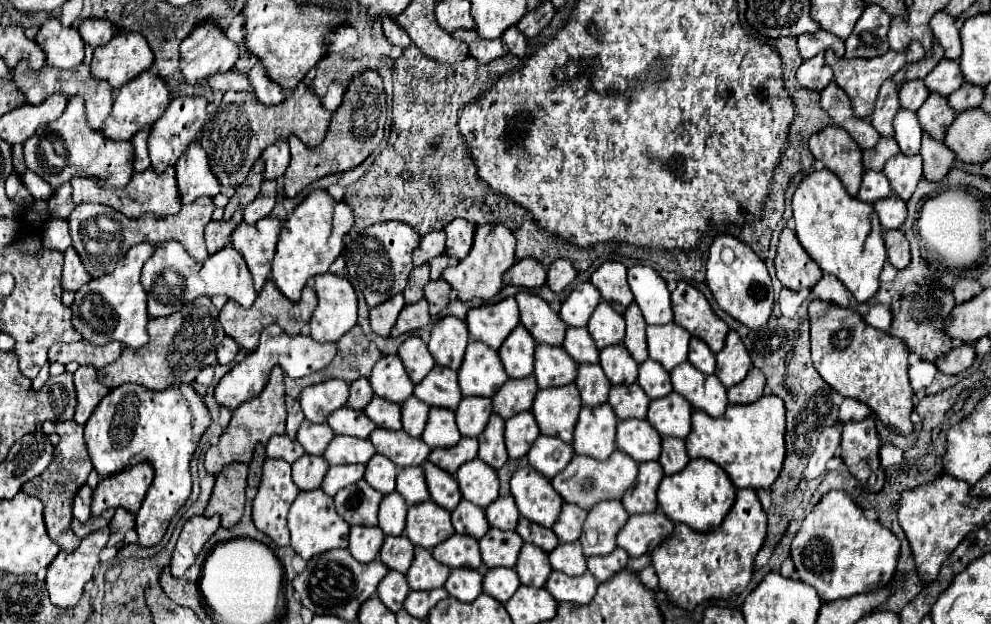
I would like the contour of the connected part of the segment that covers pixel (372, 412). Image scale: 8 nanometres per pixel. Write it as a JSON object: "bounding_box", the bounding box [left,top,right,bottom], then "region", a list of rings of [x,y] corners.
{"bounding_box":[364,397,402,429],"region":[[[374,397],[368,407],[364,409],[364,413],[378,425],[384,429],[402,429],[402,419],[400,419],[400,405],[388,401],[388,399],[380,399]]]}

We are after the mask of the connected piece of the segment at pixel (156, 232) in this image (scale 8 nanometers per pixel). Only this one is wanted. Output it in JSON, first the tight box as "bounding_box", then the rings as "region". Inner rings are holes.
{"bounding_box":[68,197,214,277],"region":[[[200,197],[196,201],[192,201],[190,205],[184,205],[176,215],[142,215],[140,219],[130,219],[124,217],[122,213],[116,213],[116,209],[108,207],[108,205],[100,205],[100,203],[82,203],[76,205],[72,215],[68,217],[70,223],[70,235],[72,235],[72,247],[78,251],[86,271],[92,277],[102,277],[106,273],[110,273],[116,265],[116,261],[120,257],[126,255],[126,251],[142,241],[148,243],[162,243],[168,239],[176,239],[184,245],[184,249],[196,259],[196,261],[204,261],[208,257],[206,245],[204,245],[204,227],[210,221],[214,211],[214,201],[212,197]],[[92,229],[96,233],[96,237],[92,237]]]}

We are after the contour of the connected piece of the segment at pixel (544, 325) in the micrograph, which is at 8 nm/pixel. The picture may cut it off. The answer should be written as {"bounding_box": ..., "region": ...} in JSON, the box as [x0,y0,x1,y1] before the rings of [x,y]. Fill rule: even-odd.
{"bounding_box":[516,293,566,345],"region":[[[518,293],[516,301],[520,307],[520,321],[530,331],[536,343],[562,345],[566,325],[548,307],[548,303],[542,297],[530,295],[530,293]]]}

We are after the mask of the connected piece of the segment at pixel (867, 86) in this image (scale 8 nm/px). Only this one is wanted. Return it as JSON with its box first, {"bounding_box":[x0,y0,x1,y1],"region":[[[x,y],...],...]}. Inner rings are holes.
{"bounding_box":[826,43,924,117],"region":[[[910,43],[908,51],[888,51],[880,57],[872,57],[872,59],[846,59],[846,57],[836,57],[834,51],[826,51],[826,63],[832,67],[834,71],[834,83],[840,85],[850,101],[852,101],[852,109],[858,117],[870,117],[876,105],[876,97],[880,91],[880,85],[890,79],[902,65],[918,61],[924,57],[924,47],[920,47],[918,43]]]}

